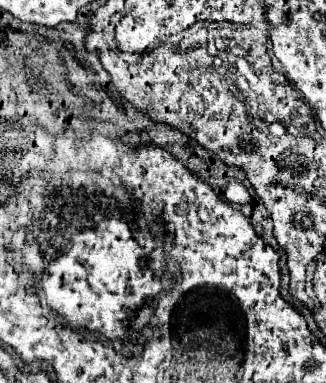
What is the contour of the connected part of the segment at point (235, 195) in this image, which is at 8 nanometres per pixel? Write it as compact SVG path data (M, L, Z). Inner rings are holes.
M234 180L234 182L228 184L224 196L226 196L228 202L236 202L236 204L248 204L248 202L252 200L250 194L248 194L248 190L246 190L246 188L242 186L242 182L238 182L238 180Z

